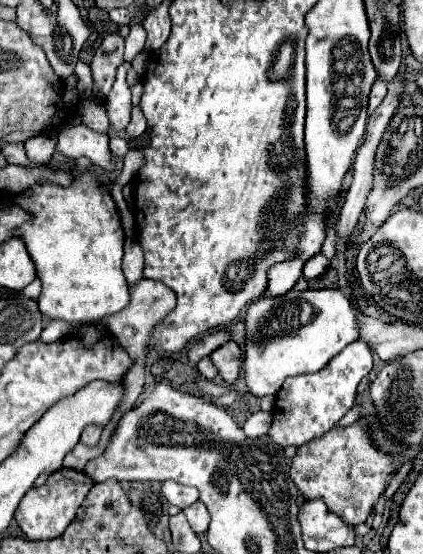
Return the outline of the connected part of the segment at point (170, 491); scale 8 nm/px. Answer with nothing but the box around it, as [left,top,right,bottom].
[161,480,199,508]

